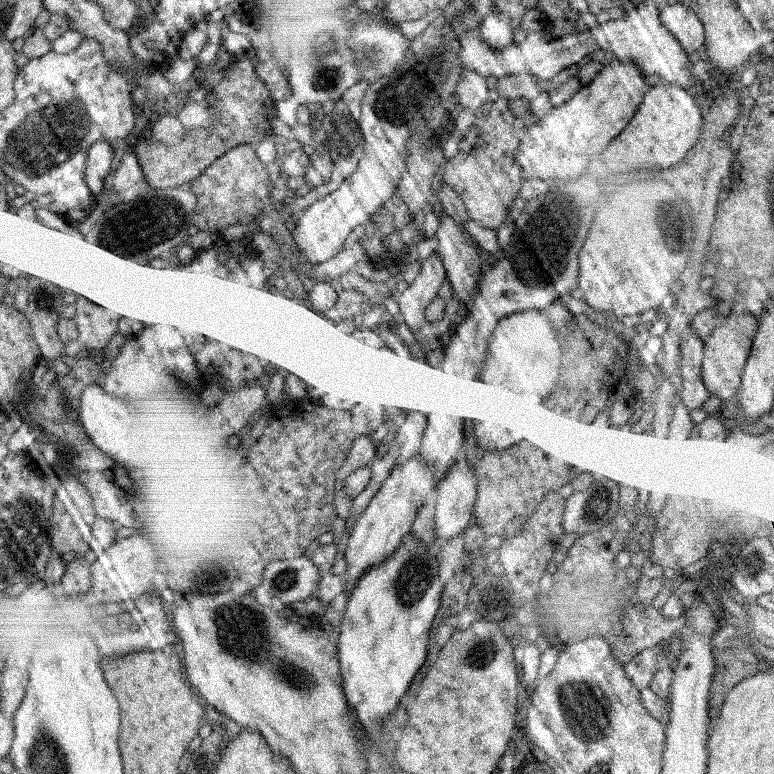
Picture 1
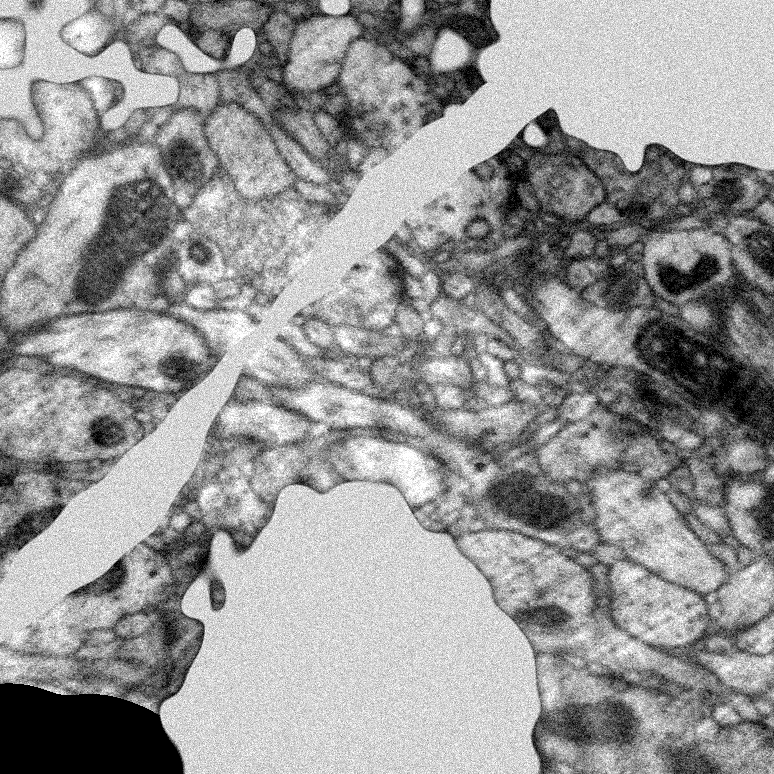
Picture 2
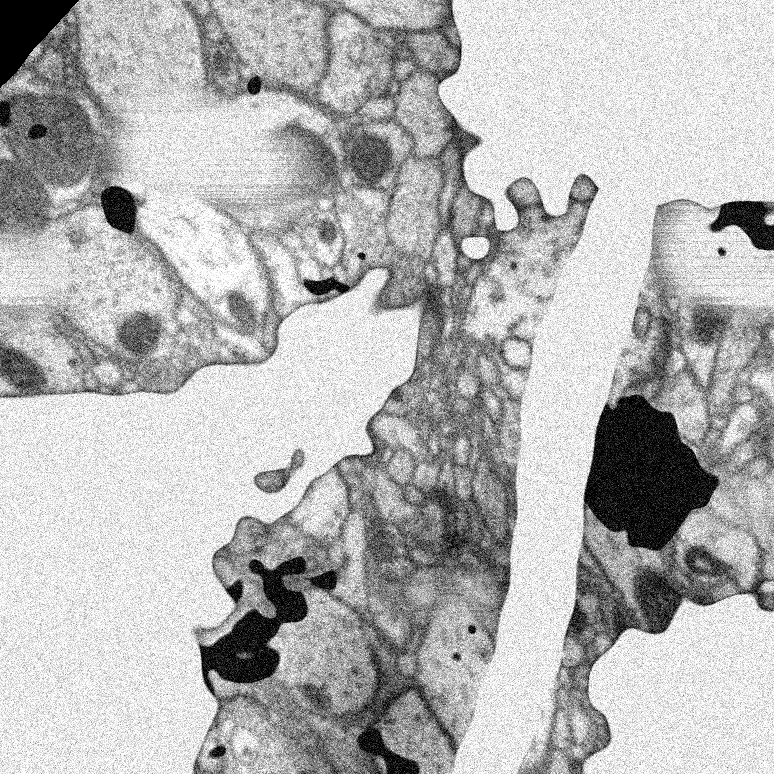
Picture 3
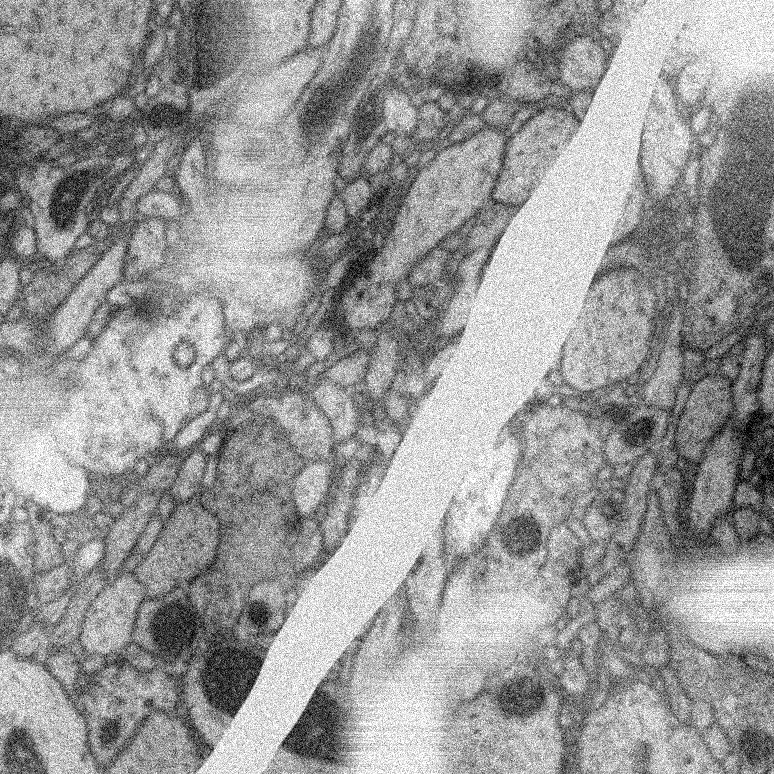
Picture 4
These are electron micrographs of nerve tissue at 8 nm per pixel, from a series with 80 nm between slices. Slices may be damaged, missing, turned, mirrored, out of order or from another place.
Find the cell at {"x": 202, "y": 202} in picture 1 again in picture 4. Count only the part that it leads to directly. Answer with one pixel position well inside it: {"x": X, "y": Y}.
{"x": 147, "y": 244}

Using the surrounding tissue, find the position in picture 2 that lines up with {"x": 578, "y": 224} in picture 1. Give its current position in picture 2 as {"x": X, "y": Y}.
{"x": 549, "y": 534}

